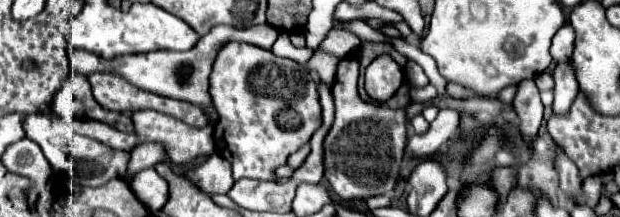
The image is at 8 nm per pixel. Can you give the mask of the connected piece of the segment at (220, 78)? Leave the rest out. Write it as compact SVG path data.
M228 42L214 62L210 74L210 96L220 114L220 120L214 124L214 142L216 152L232 164L234 180L252 178L252 180L276 180L274 170L286 164L286 158L300 150L314 130L320 126L320 102L318 88L308 70L300 68L296 62L286 58L276 58L270 50L258 48L246 42Z

